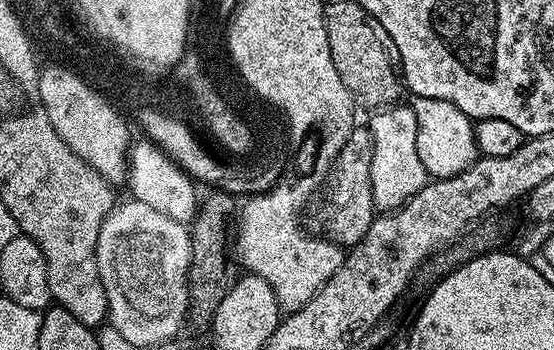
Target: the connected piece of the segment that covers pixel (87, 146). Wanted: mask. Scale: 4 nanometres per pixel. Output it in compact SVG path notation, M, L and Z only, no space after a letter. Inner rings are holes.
M64 64L40 69L39 91L41 104L45 104L45 112L49 112L49 124L57 128L57 136L61 136L61 140L65 140L65 144L69 144L69 148L73 148L73 152L77 152L77 156L90 164L106 182L122 183L129 169L133 137L127 131L126 120L118 114L119 110L80 74Z

